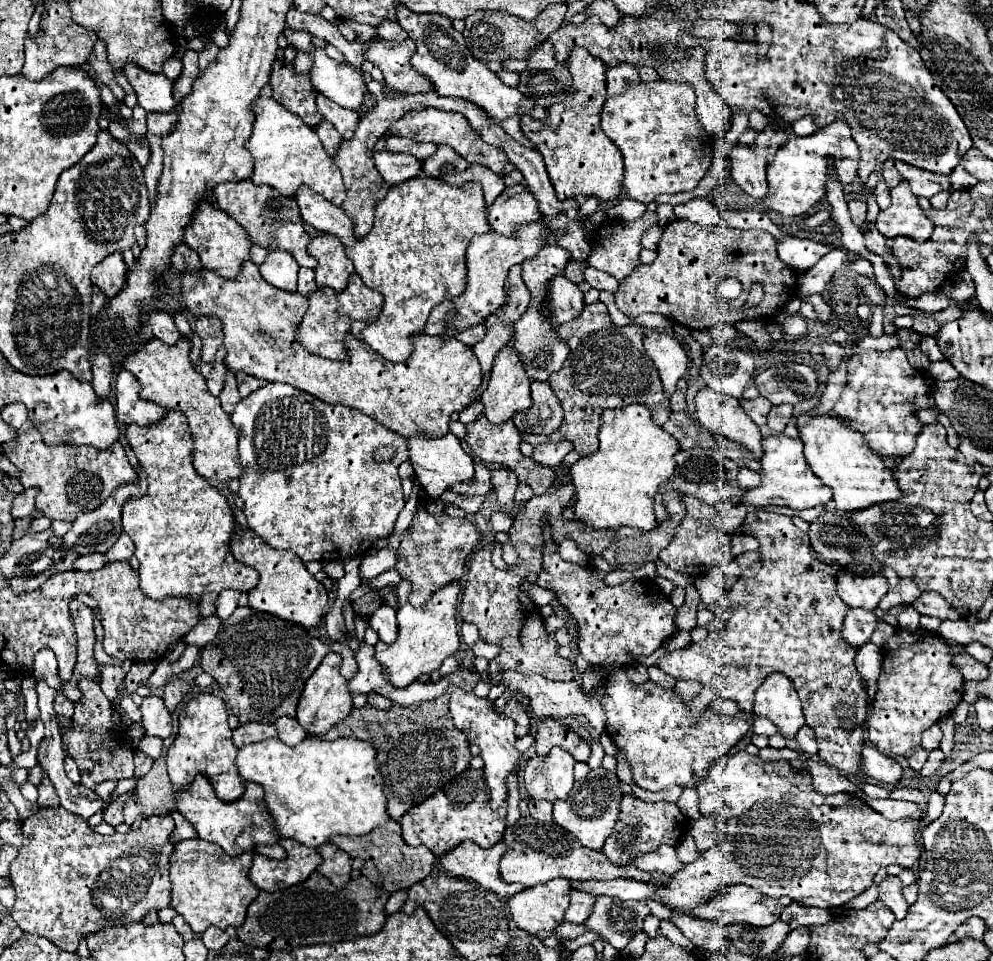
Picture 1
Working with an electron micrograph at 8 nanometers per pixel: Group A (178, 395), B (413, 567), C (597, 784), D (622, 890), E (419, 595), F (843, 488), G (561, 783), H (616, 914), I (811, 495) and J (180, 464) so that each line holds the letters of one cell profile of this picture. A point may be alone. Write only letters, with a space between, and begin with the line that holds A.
A
B E
C
D
F
G
H
I
J

